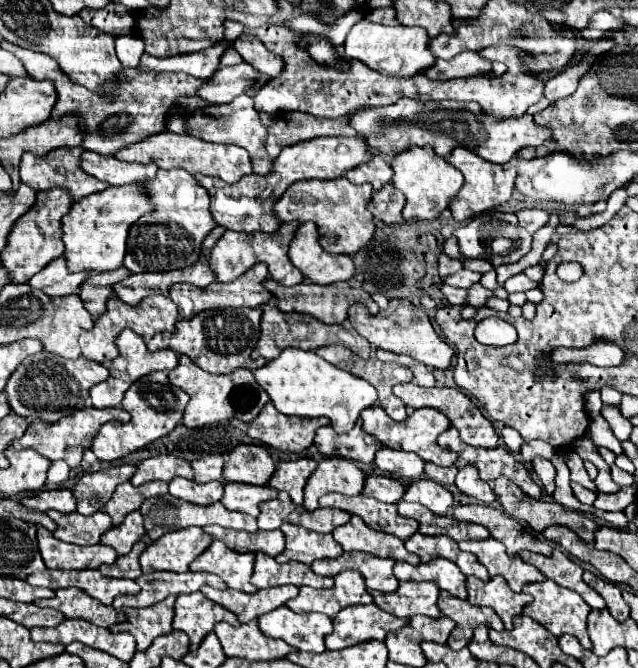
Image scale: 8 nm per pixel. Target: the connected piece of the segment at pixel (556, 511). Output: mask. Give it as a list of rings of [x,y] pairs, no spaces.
[[[496,478],[496,480],[494,480],[494,492],[496,492],[496,496],[500,498],[500,504],[502,504],[504,512],[506,512],[508,516],[512,516],[512,518],[522,520],[522,522],[528,524],[532,530],[536,530],[536,532],[544,532],[546,526],[560,524],[560,526],[566,526],[566,528],[570,528],[572,532],[576,532],[584,542],[594,542],[594,532],[598,530],[598,524],[596,524],[592,518],[588,518],[586,514],[568,510],[568,508],[560,506],[558,502],[542,502],[542,500],[534,500],[534,498],[530,498],[528,494],[524,494],[516,484],[508,482],[508,478]]]

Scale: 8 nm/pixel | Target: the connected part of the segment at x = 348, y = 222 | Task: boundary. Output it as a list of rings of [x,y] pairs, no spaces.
[[[336,178],[332,182],[326,180],[300,180],[292,184],[274,206],[276,216],[282,222],[308,222],[312,220],[320,230],[320,244],[330,254],[356,254],[374,238],[374,216],[366,208],[366,200],[362,196],[362,186],[348,182],[348,178]]]

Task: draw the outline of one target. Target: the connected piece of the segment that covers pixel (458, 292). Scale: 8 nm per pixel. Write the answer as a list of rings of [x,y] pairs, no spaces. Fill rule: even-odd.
[[[442,284],[442,294],[450,304],[456,304],[456,306],[464,306],[466,296],[468,296],[468,292],[464,288],[454,288],[454,286],[448,286],[448,284]]]

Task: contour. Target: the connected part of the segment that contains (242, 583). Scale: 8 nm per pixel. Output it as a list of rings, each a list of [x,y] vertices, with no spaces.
[[[214,540],[192,564],[192,572],[212,572],[220,576],[228,588],[242,590],[242,592],[256,592],[258,588],[250,582],[254,568],[254,554],[246,552],[232,552],[228,546],[224,546],[220,540]]]

